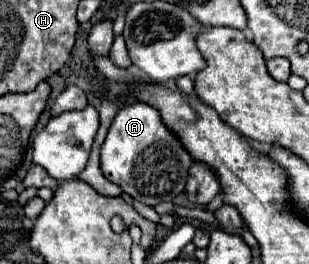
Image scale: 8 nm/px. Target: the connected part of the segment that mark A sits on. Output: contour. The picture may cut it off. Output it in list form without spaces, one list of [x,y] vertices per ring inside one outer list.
[[[144,102],[126,104],[118,110],[100,150],[102,174],[110,182],[118,184],[134,200],[150,208],[160,202],[170,202],[180,192],[184,192],[190,162],[192,158],[182,148],[180,140],[176,140],[164,122],[160,122],[158,110]]]

